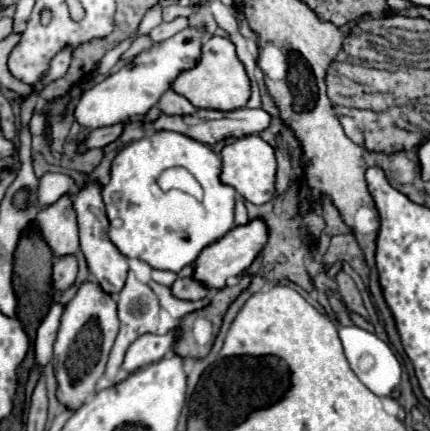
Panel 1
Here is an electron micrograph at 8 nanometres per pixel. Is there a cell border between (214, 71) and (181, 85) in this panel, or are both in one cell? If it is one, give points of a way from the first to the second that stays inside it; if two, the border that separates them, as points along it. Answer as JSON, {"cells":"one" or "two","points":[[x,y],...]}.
{"cells":"one","points":[[198,76]]}

